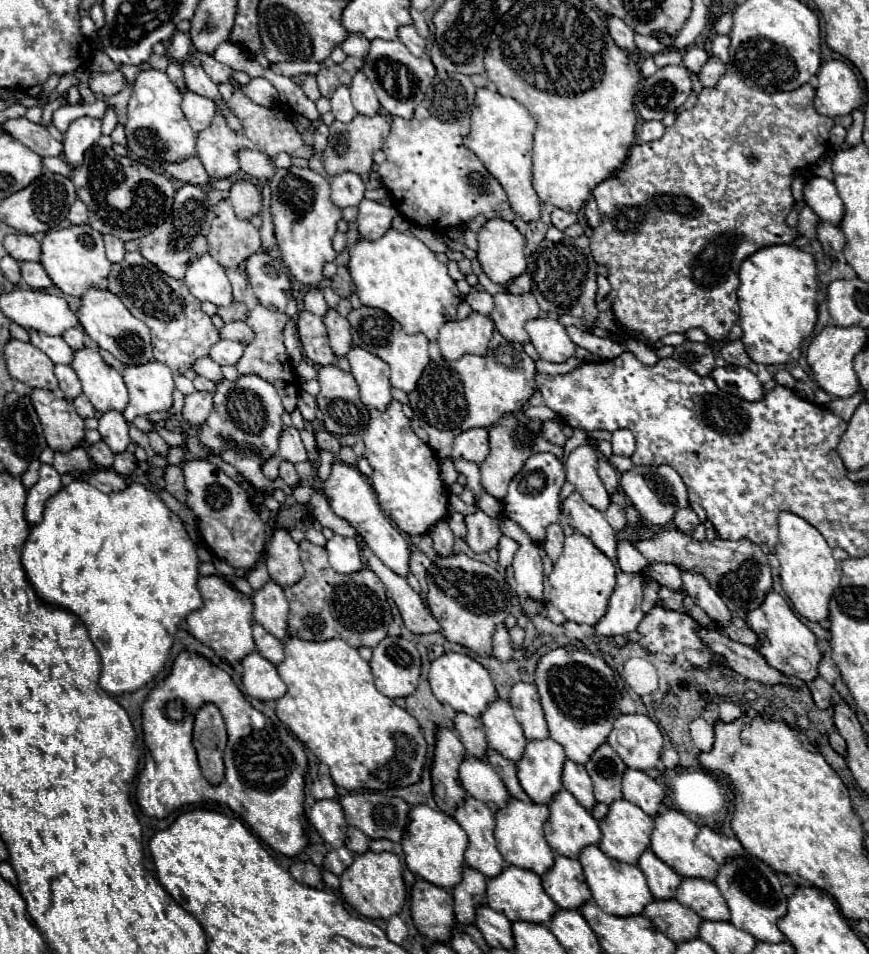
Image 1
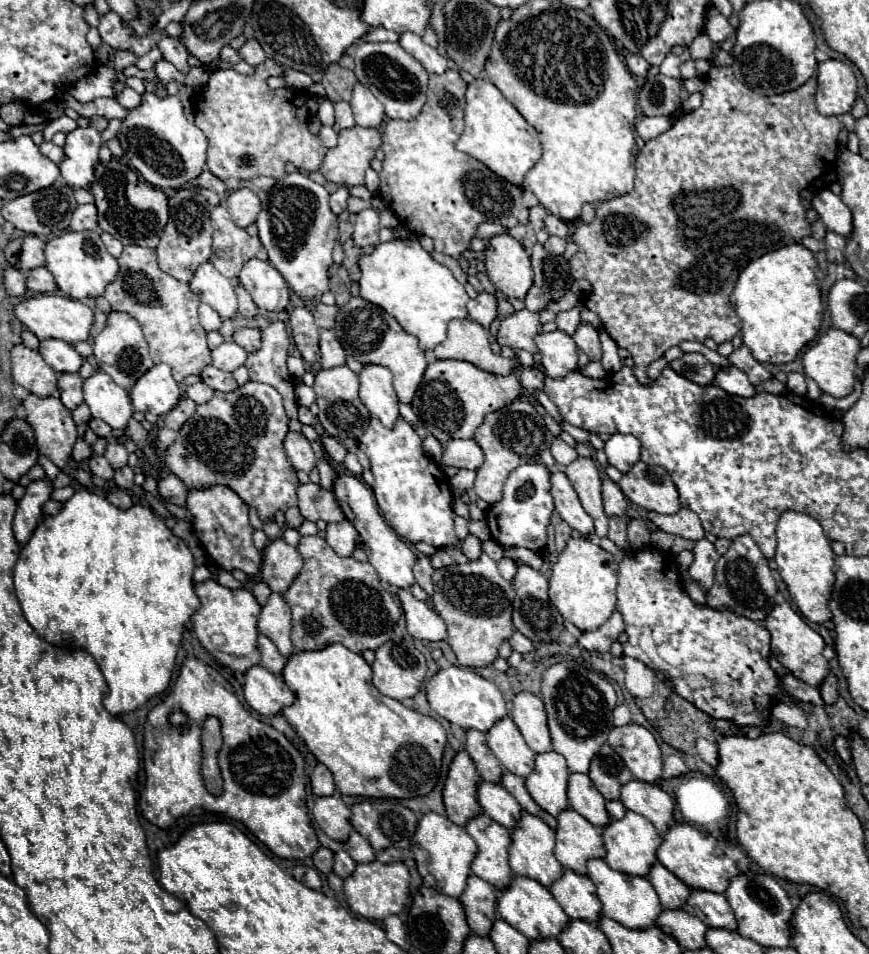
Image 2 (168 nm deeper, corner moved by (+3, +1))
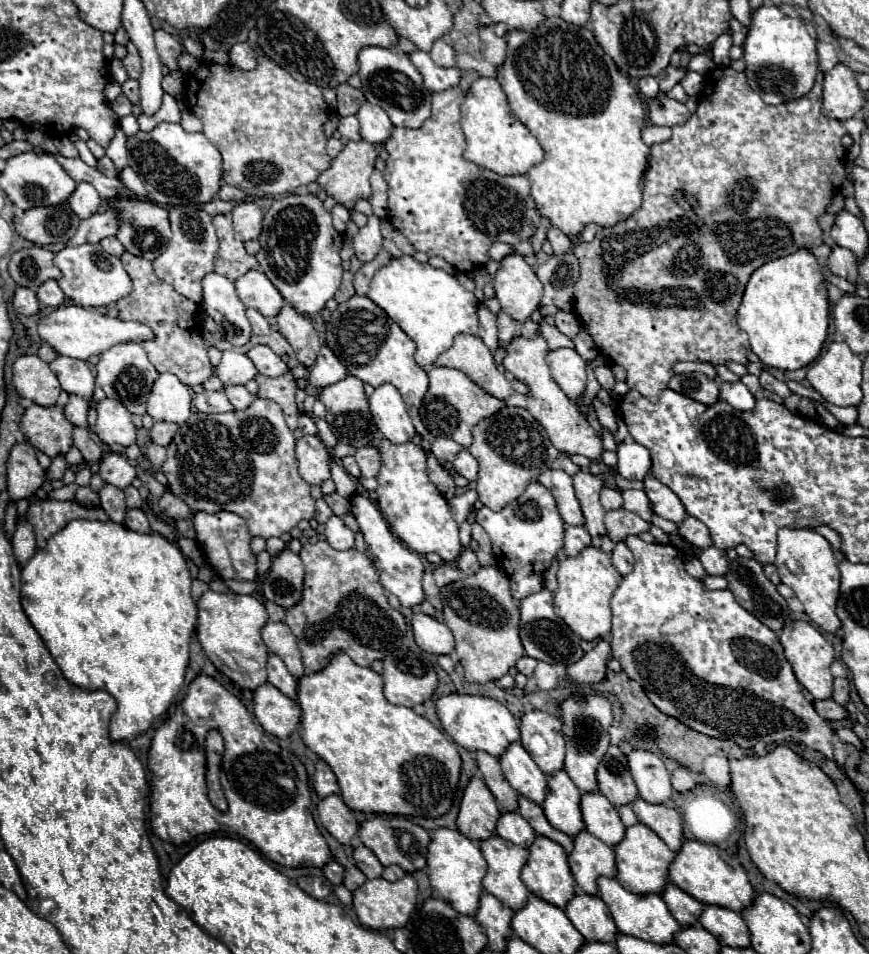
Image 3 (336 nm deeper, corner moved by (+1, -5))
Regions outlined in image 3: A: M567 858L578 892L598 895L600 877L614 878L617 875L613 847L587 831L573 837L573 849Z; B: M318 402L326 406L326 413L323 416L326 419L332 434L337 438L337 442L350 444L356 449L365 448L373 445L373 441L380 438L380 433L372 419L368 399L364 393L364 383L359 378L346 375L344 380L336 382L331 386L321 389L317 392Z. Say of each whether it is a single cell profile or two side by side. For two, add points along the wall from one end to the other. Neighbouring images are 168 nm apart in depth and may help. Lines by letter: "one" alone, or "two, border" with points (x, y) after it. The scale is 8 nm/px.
A: one
B: one

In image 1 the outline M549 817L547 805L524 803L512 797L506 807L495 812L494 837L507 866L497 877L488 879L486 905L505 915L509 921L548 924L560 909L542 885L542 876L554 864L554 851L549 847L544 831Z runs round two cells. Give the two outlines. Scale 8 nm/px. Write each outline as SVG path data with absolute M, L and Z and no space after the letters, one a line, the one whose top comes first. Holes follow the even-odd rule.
M512 797L506 807L495 812L494 837L497 849L508 866L527 869L540 876L545 875L553 867L554 851L549 847L544 831L549 817L550 809L547 805L524 803Z
M507 865L497 877L488 879L486 905L505 915L509 921L527 921L538 925L551 922L554 913L560 909L557 903L547 895L542 885L542 876L513 865Z

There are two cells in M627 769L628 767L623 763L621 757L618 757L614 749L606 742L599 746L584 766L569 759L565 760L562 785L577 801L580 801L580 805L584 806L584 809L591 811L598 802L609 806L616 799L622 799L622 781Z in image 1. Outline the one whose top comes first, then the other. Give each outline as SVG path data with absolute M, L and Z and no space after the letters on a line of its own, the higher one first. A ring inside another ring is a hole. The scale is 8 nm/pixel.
M607 742L599 746L584 767L594 785L595 800L609 806L622 799L622 781L628 767Z
M569 759L565 760L562 785L577 801L580 801L580 805L584 806L584 809L591 811L597 805L598 801L595 800L591 776L583 765L578 765Z

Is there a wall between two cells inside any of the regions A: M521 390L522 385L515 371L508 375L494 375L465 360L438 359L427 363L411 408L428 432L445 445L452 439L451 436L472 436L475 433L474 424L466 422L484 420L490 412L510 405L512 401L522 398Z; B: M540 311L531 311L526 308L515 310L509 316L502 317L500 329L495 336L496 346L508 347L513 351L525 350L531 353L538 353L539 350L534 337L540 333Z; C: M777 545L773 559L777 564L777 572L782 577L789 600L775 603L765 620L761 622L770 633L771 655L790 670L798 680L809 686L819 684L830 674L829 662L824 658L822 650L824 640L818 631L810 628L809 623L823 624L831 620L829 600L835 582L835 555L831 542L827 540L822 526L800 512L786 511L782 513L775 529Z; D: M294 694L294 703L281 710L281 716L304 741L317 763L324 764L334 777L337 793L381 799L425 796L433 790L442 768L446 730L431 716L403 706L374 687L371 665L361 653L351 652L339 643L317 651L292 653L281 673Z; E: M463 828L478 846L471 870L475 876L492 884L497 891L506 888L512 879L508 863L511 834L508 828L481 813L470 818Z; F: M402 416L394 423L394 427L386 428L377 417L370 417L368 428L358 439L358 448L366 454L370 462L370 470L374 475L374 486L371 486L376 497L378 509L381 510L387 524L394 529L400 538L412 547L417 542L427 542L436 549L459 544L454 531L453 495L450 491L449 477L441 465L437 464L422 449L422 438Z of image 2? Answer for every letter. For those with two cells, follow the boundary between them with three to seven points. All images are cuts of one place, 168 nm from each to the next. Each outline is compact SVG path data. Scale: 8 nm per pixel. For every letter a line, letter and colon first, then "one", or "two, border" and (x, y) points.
A: one
B: one
C: two, border (789, 599), (793, 607), (809, 622)
D: one
E: one
F: one

